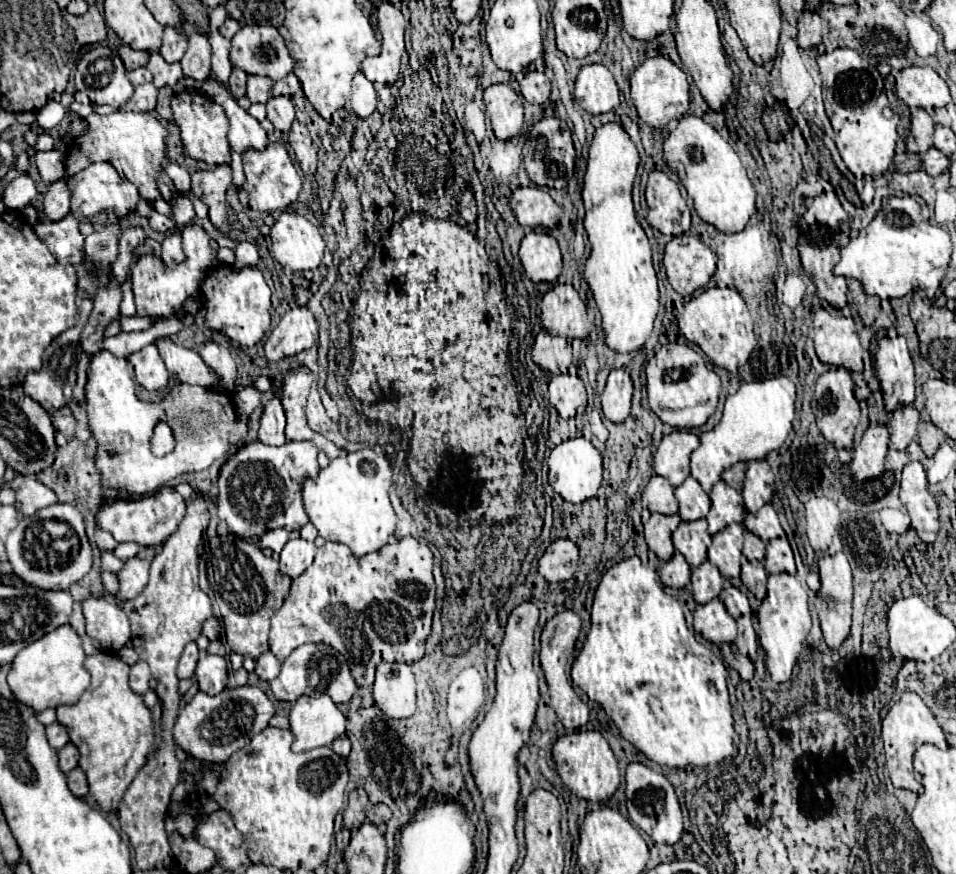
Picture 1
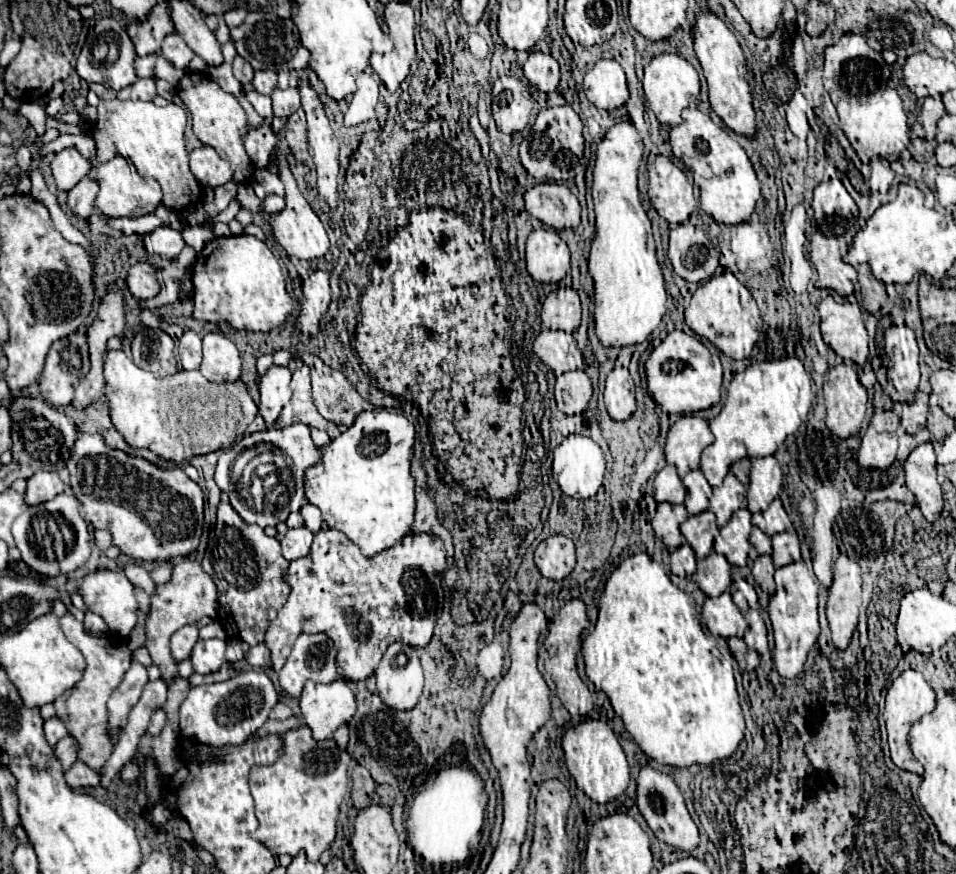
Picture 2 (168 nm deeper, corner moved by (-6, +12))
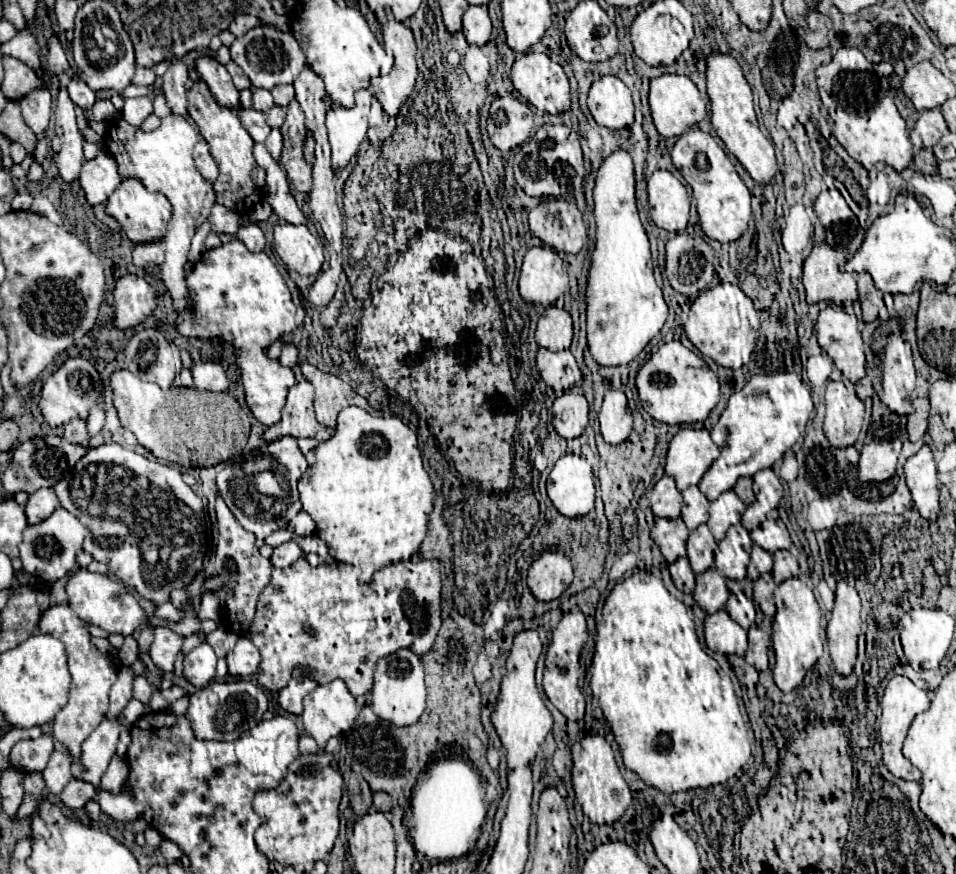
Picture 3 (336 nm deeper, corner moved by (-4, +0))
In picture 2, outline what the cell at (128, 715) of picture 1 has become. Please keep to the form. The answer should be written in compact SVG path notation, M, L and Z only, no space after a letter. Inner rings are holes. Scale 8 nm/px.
M66 612L60 620L60 628L66 632L66 638L84 654L86 660L86 670L82 680L66 690L56 702L56 716L66 724L66 730L70 736L76 738L78 742L78 758L88 764L92 770L102 772L106 760L110 758L114 750L114 738L108 734L108 712L106 712L106 702L110 694L116 690L116 686L122 682L126 670L132 664L132 652L126 646L124 638L114 638L114 636L92 636L84 630L82 622L78 622L70 612Z

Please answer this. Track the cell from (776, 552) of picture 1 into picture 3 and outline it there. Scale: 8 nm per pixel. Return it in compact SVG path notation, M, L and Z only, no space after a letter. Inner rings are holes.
M776 550L772 556L774 556L774 570L772 570L772 576L774 576L776 584L784 582L786 578L798 576L798 560L794 558L790 551Z

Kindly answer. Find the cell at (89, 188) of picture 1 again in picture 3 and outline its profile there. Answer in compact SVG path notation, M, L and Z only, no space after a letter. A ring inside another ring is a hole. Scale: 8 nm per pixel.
M124 178L120 182L120 186L112 192L112 196L106 202L106 214L122 226L122 230L126 232L126 236L132 242L152 242L152 240L160 240L166 232L166 222L170 220L170 202L166 200L164 194L160 192L148 192L140 180L136 178Z

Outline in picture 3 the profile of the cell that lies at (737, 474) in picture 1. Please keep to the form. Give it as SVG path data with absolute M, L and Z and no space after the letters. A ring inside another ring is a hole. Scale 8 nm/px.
M750 476L738 478L738 482L736 482L736 486L734 486L734 492L740 496L740 500L744 500L744 504L752 504L752 500L754 500L752 478L750 478Z

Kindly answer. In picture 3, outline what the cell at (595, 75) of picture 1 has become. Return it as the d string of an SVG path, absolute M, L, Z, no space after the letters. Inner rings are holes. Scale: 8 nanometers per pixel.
M602 76L588 92L588 110L596 124L606 128L626 128L634 122L630 90L616 76Z

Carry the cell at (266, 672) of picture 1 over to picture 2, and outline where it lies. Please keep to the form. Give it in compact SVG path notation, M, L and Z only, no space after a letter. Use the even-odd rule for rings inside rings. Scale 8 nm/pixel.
M258 644L258 646L252 646L246 654L244 654L246 662L252 666L252 668L270 668L270 650L266 648L266 644Z

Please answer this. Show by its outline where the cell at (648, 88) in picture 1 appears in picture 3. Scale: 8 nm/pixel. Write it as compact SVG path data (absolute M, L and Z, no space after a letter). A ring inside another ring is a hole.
M662 74L654 80L650 80L650 110L652 110L652 118L654 118L654 126L658 130L660 136L680 136L684 130L688 130L690 126L698 124L704 116L706 116L706 106L704 100L696 88L696 84L688 78L688 76L680 76L680 74Z

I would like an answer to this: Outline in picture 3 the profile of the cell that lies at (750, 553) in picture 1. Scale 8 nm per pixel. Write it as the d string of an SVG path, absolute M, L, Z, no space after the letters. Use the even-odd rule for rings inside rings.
M760 546L752 548L752 562L754 562L754 566L756 566L756 570L760 574L772 570L772 554L766 552L766 550L762 550Z

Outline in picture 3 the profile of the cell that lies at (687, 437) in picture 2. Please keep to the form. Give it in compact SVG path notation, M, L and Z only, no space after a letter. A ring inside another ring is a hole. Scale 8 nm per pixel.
M682 428L674 434L666 456L666 474L676 482L682 492L690 484L698 484L710 464L718 458L720 450L710 438L708 430Z

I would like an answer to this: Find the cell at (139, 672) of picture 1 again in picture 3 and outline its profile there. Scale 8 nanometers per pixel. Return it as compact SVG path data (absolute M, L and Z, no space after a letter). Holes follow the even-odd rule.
M122 716L104 718L100 722L100 726L88 736L88 740L84 740L80 760L72 762L74 778L86 780L94 786L100 784L100 778L104 776L104 772L118 748L118 738L122 732L120 718Z

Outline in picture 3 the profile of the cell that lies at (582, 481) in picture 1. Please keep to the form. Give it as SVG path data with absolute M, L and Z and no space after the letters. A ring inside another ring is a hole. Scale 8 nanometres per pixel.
M562 456L552 468L546 488L556 510L568 518L594 510L594 474L584 456Z

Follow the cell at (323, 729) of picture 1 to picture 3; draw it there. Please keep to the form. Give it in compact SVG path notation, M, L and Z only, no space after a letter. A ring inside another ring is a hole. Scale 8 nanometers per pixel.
M342 680L320 684L304 698L302 722L320 750L324 750L332 736L340 736L352 728L356 718L356 700Z

